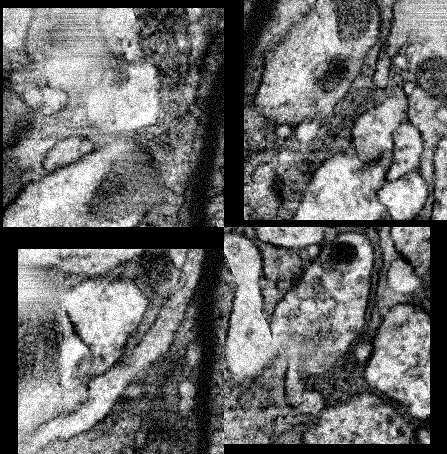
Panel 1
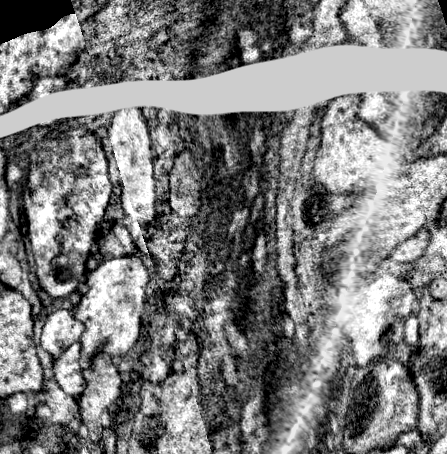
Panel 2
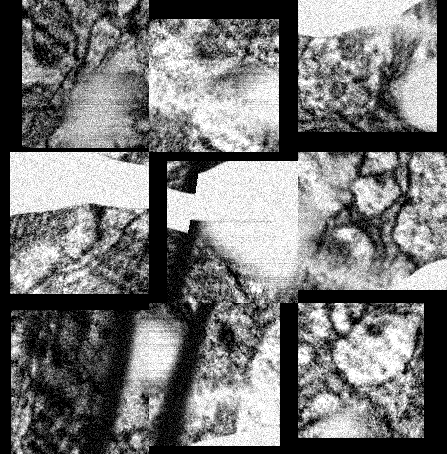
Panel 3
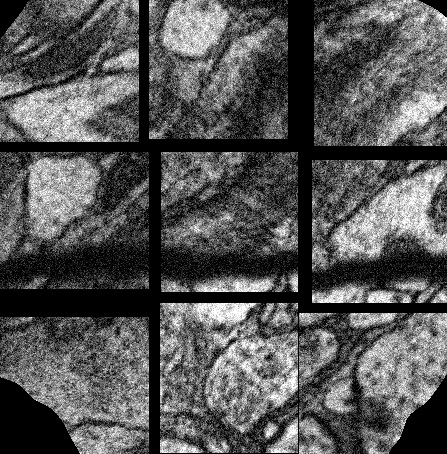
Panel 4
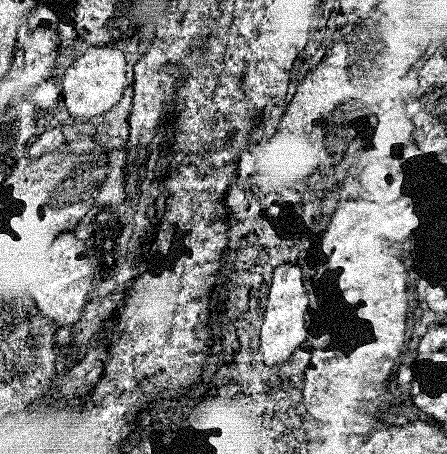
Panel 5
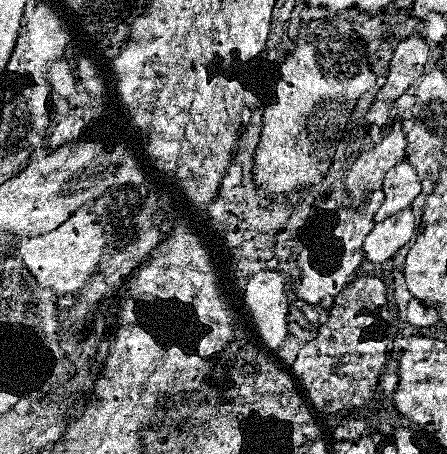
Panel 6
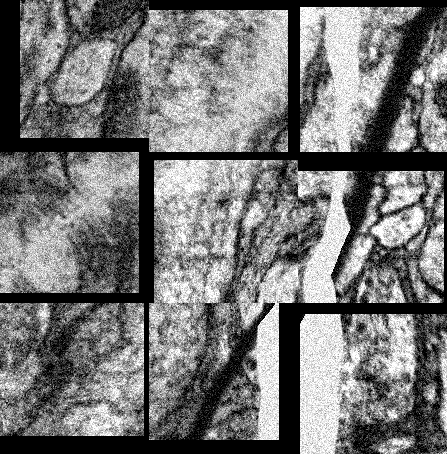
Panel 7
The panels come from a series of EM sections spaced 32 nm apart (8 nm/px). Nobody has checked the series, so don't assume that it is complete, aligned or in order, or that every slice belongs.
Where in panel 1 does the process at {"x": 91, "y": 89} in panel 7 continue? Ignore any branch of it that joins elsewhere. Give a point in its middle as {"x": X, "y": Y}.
{"x": 127, "y": 100}

